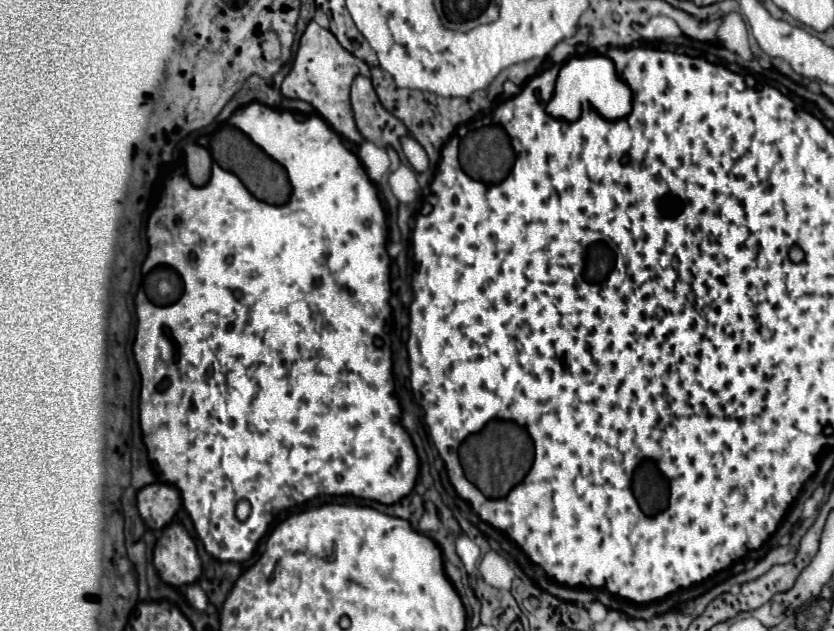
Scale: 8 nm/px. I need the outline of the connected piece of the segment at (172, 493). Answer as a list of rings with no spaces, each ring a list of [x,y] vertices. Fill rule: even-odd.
[[[154,483],[138,491],[138,513],[152,531],[162,531],[180,509],[180,491],[168,483]]]

